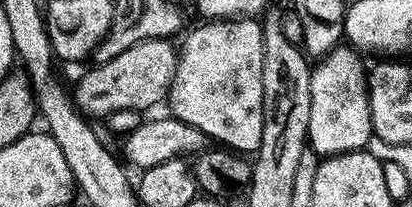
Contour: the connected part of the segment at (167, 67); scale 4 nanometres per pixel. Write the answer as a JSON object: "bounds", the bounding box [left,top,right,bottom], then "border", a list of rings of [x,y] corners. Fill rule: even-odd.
{"bounds":[75,38,179,120],"border":[[[169,38],[147,40],[128,48],[127,52],[110,63],[94,65],[93,71],[78,84],[77,94],[75,90],[77,109],[90,119],[108,120],[115,113],[128,110],[149,112],[152,106],[157,106],[160,102],[162,105],[168,99],[173,82],[177,79],[179,50],[171,43]]]}

